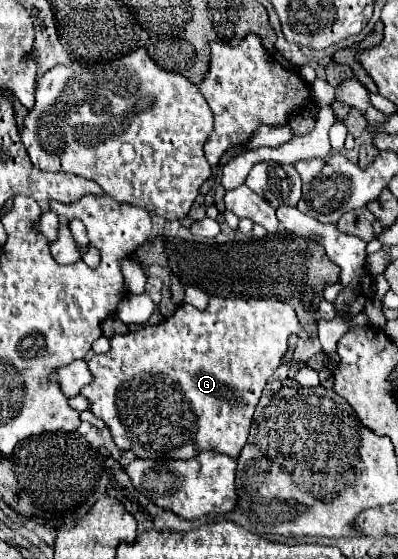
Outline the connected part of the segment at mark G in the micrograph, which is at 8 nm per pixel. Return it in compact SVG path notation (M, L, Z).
M212 296L208 302L206 310L198 310L190 304L180 304L176 312L166 318L164 322L156 326L144 326L136 332L128 334L116 334L110 338L110 350L106 354L96 354L92 360L88 360L88 368L94 374L94 382L86 388L82 388L82 396L90 400L90 410L106 422L106 426L112 432L112 438L120 450L130 450L138 458L150 458L150 460L168 460L168 458L192 458L200 450L218 450L222 454L228 454L232 458L238 458L242 446L246 444L250 422L254 408L262 396L262 390L268 382L268 378L274 374L274 370L280 366L282 356L288 348L288 336L290 334L300 334L302 328L298 324L296 312L290 304L278 302L274 298L262 298L262 300L240 300L240 298L222 298L222 296Z

